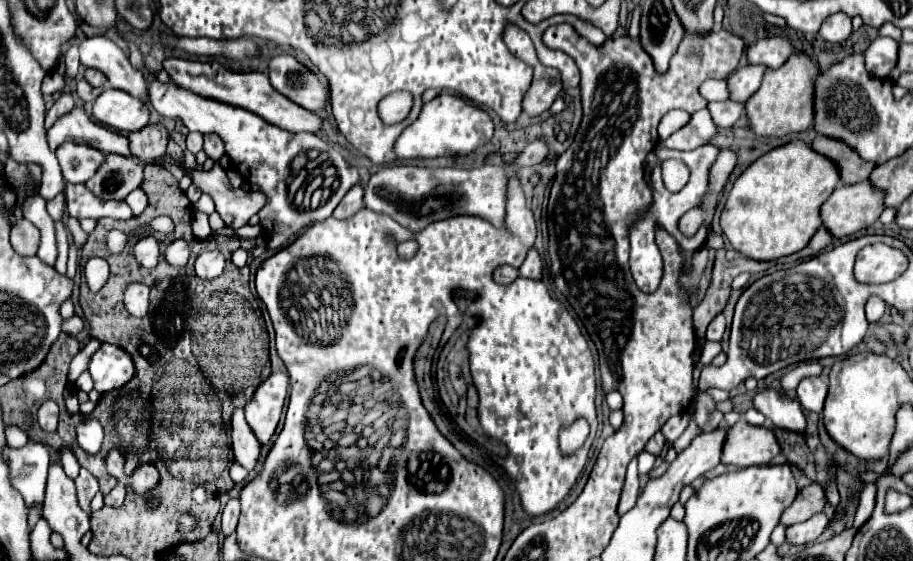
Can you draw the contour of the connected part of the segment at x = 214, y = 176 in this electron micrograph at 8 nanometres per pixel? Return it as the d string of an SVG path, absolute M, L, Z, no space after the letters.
M214 163L210 171L194 169L190 171L190 177L192 183L196 183L204 193L214 199L216 211L232 229L246 225L248 219L256 215L266 203L266 197L260 191L246 191L242 187L234 189L226 177L226 171L218 163Z

